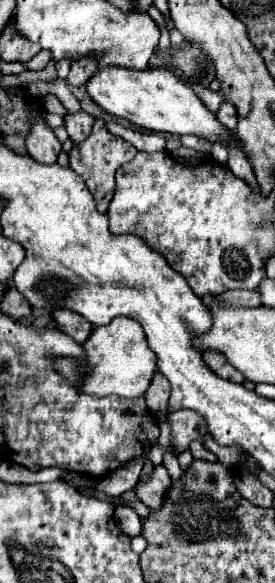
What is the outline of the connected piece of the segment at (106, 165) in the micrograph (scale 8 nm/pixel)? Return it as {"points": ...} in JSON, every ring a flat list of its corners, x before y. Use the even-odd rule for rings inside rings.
{"points":[[96,120,94,128,92,128,92,136,88,136,88,140,84,140,84,144,74,144,72,152,70,152,70,168,84,178,88,190,92,192,94,200,96,200,96,208,106,214,108,206,110,206,110,200,112,200,112,190,114,190,114,174,116,170,130,162,134,156,136,156,136,148,126,142,124,138,120,136,114,136,112,132,108,132,104,120]]}

